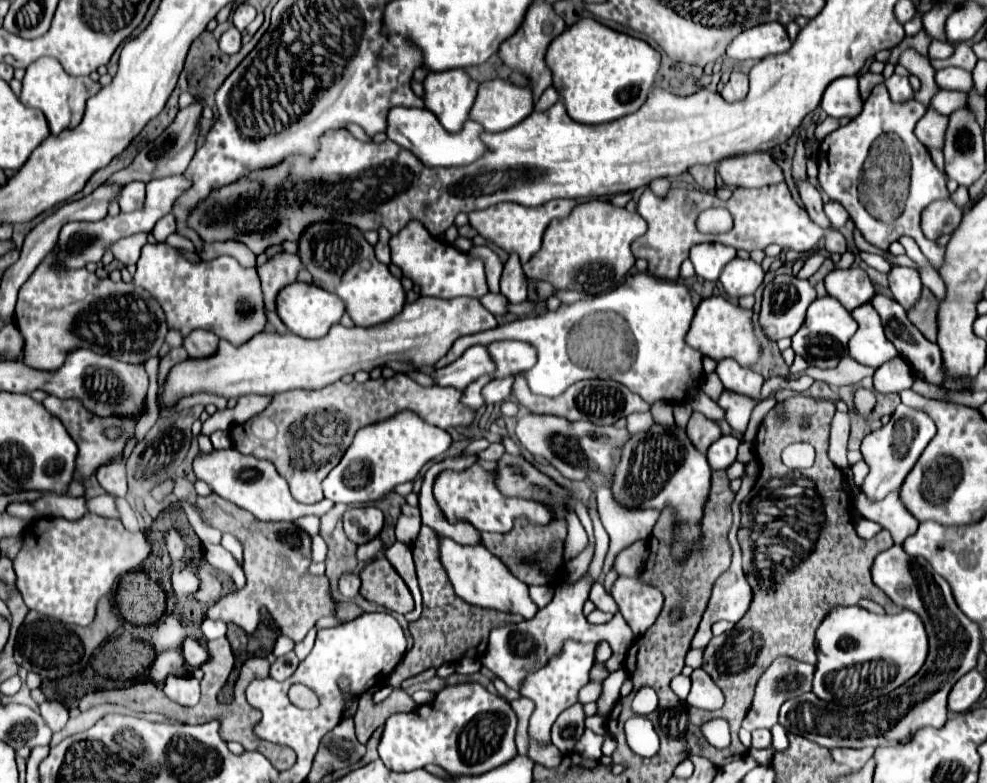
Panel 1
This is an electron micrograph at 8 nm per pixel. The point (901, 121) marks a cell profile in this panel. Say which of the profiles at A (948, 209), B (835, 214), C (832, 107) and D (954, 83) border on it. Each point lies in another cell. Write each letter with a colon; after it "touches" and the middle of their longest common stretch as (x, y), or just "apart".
A: touches (921, 214)
B: touches (842, 206)
C: touches (859, 112)
D: apart

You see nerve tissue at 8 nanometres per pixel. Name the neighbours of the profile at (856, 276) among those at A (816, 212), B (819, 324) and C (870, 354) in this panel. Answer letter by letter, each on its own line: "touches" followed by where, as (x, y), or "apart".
A: apart
B: touches (839, 303)
C: touches (860, 305)

